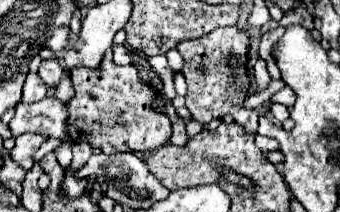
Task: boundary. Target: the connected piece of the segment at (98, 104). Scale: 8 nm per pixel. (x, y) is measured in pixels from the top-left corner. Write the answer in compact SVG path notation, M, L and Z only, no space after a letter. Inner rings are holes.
M112 50L104 54L100 68L72 68L70 78L76 90L74 98L66 102L66 128L72 142L86 140L92 148L100 148L104 154L152 152L170 142L170 118L154 110L158 90L142 82L134 66L116 66L112 62Z

